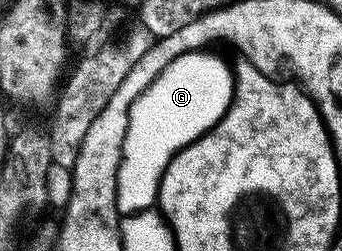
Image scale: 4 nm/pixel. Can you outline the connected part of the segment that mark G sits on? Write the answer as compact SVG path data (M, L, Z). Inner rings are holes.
M182 57L182 61L178 61L178 65L174 65L146 97L142 97L142 101L132 103L116 179L119 214L142 213L155 208L158 188L168 163L183 149L184 143L191 142L221 119L214 113L216 103L212 99L216 99L222 87L230 87L230 82L226 69L222 69L222 61L214 61L214 57Z

